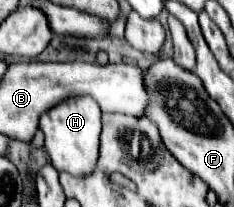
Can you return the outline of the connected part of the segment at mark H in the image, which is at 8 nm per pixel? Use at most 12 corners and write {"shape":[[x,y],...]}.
{"shape":[[75,96],[39,116],[55,170],[93,172],[101,110]]}

